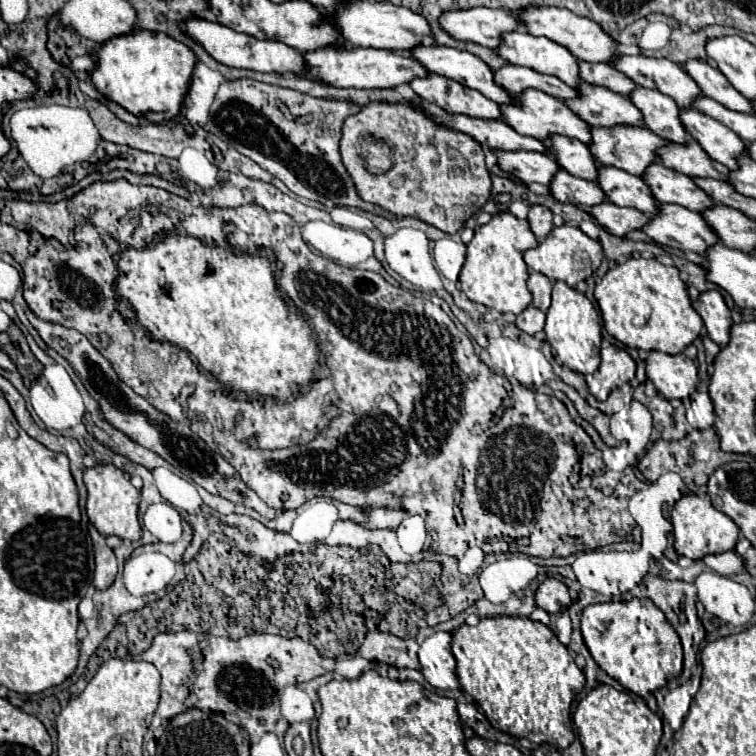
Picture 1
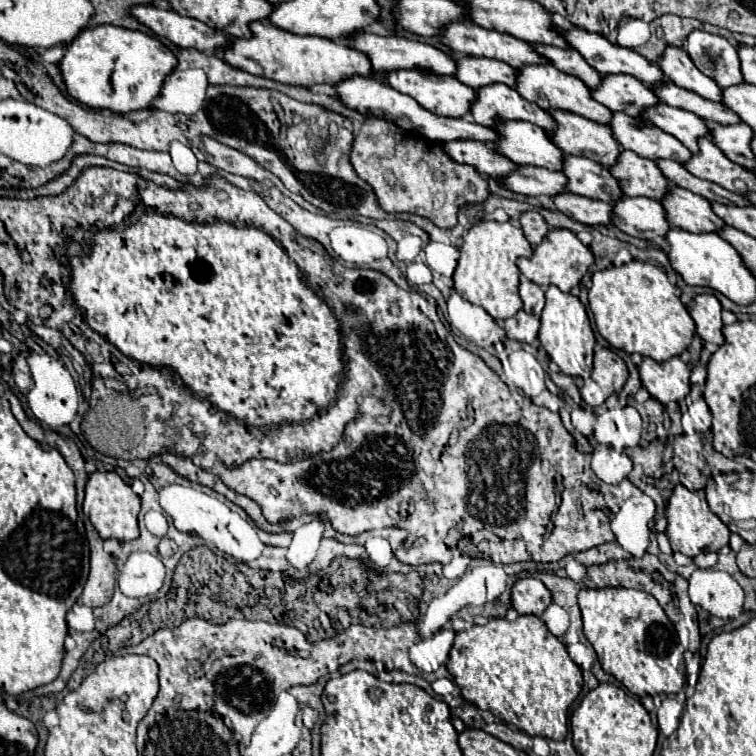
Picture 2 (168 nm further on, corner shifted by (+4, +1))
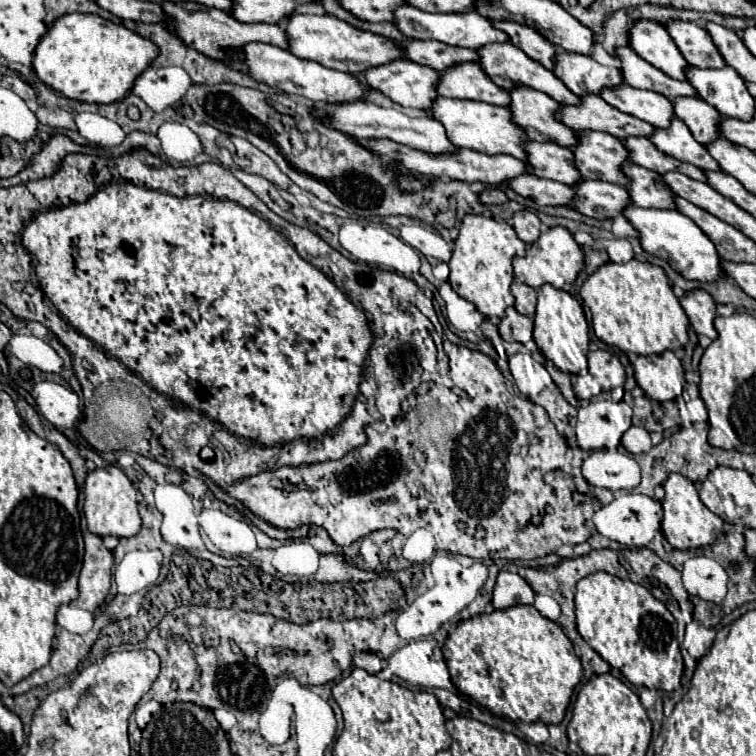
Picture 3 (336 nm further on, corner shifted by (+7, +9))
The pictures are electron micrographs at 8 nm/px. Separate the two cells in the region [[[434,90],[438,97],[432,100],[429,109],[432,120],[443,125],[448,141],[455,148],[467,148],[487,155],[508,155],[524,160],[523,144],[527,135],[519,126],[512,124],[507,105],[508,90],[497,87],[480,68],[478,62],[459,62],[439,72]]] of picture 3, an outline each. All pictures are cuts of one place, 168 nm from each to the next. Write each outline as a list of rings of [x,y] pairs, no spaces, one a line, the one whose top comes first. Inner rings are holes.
[[[459,62],[439,72],[434,90],[438,96],[468,99],[507,108],[508,90],[497,87],[480,68],[478,62]]]
[[[438,96],[432,100],[429,109],[433,116],[432,120],[437,120],[443,125],[448,141],[451,141],[455,148],[472,149],[487,155],[508,155],[524,160],[523,144],[527,140],[527,135],[519,126],[512,124],[511,114],[505,107]]]

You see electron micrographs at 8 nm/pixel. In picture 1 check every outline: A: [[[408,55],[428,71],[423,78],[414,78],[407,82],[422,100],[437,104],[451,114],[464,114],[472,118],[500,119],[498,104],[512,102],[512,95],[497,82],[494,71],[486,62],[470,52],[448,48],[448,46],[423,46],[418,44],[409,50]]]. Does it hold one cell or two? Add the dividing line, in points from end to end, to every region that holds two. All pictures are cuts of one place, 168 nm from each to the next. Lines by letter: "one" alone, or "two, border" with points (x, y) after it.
A: two, border (429, 73), (438, 73), (459, 81), (472, 89), (480, 91), (497, 104)

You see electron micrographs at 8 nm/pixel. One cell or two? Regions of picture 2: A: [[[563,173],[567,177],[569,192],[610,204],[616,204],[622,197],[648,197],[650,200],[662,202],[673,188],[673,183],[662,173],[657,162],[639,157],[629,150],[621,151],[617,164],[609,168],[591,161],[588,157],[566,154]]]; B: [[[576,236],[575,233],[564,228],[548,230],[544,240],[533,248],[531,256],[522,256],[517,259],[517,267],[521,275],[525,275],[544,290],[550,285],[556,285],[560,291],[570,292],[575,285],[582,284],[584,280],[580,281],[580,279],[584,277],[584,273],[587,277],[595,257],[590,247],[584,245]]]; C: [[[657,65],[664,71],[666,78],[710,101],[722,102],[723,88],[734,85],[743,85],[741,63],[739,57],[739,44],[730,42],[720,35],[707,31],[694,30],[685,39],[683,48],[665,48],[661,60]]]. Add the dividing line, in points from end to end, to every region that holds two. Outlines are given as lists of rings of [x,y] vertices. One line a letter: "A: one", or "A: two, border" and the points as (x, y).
A: two, border (609, 168), (619, 182), (625, 196)
B: one
C: two, border (684, 47), (689, 58), (722, 88)

